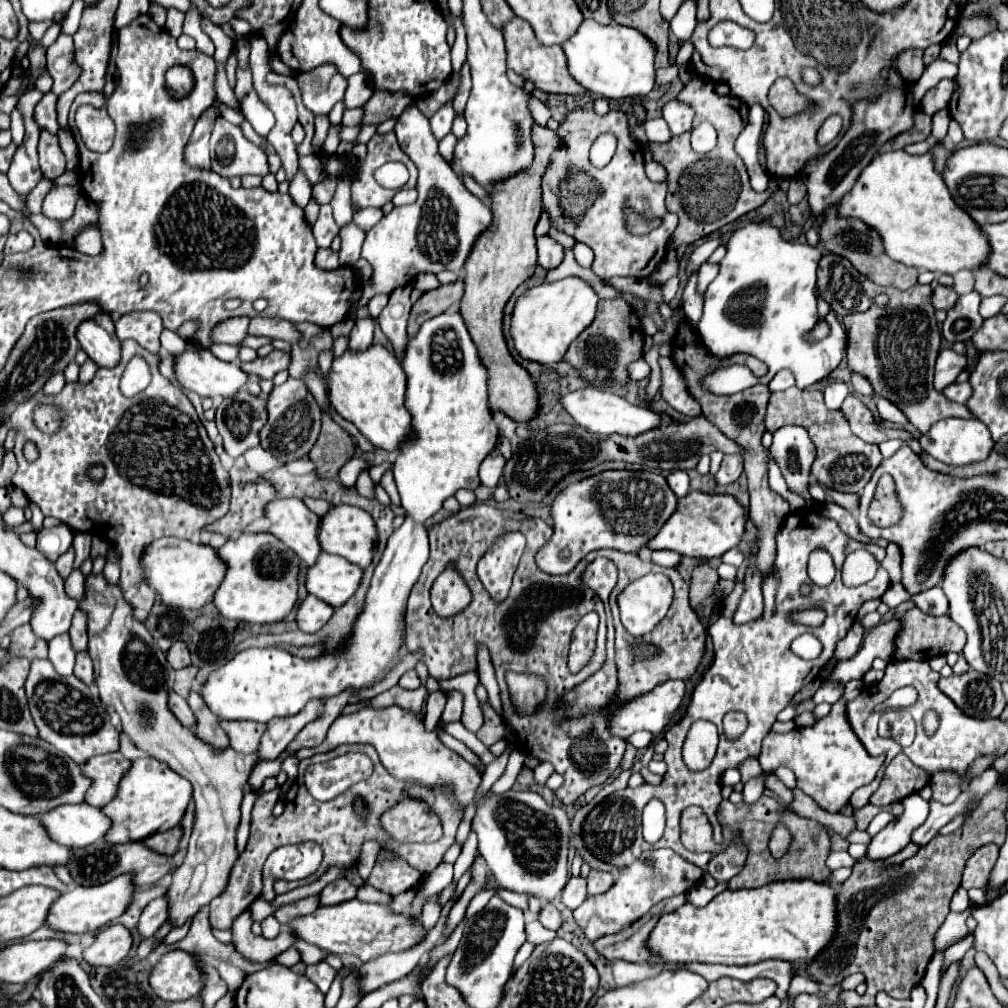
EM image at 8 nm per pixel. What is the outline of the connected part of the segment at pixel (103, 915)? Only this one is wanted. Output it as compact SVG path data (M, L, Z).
M129 875L115 877L113 881L109 881L105 885L97 885L97 887L73 887L69 893L59 895L57 901L51 905L45 925L59 933L97 931L99 927L111 923L121 913L125 913L125 909L131 903L131 893L133 893L133 883L131 883Z

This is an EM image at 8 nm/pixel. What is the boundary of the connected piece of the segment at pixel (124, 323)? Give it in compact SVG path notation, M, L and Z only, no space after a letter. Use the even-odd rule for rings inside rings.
M135 312L123 315L117 323L117 337L121 341L133 339L143 349L158 354L160 350L160 332L163 329L160 316L154 312Z

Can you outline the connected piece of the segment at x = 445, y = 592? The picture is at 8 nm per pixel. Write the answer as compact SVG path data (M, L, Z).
M453 564L441 573L430 591L432 607L440 617L450 617L465 609L472 600L472 594Z

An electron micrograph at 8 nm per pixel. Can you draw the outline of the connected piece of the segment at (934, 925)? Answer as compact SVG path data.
M1001 789L991 791L985 797L985 825L963 825L951 835L937 835L925 847L921 847L911 859L903 861L895 867L883 867L883 861L861 859L855 863L851 877L841 883L837 891L837 937L829 943L829 949L817 957L817 961L809 961L805 971L817 983L835 987L841 985L845 977L851 973L863 973L867 977L869 993L877 995L879 991L889 993L895 999L907 999L911 989L921 983L925 975L925 967L933 957L933 935L943 925L953 893L959 889L961 873L965 869L965 861L981 847L981 845L1003 845L1005 841L1005 803L1007 793Z

